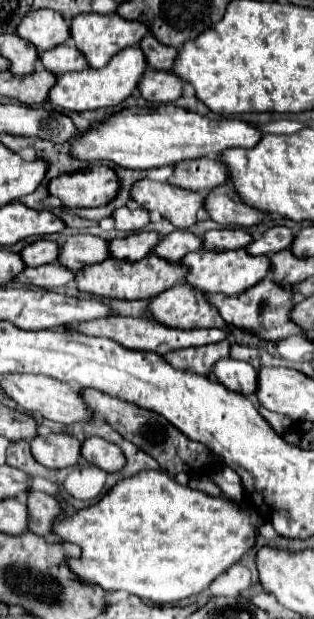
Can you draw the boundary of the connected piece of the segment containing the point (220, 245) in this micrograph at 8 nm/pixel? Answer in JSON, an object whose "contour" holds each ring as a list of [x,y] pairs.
{"contour":[[[219,229],[207,231],[203,235],[203,249],[205,251],[229,251],[241,249],[251,243],[251,235],[245,229]]]}

